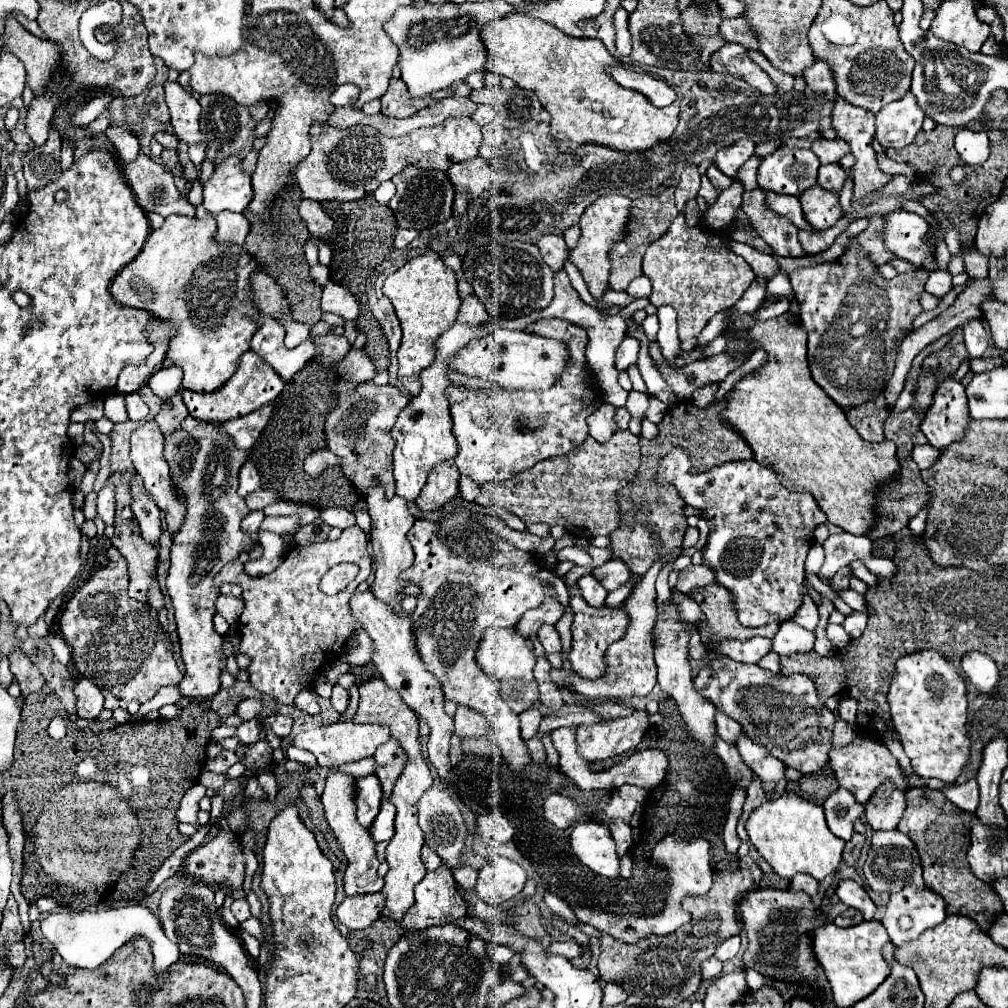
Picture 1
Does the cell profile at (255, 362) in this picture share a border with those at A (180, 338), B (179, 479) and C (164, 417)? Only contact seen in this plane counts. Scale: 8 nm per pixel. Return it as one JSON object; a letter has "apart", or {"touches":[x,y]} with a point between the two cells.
{"A":{"touches":[223,383]},"B":{"touches":[204,420]},"C":{"touches":[185,404]}}

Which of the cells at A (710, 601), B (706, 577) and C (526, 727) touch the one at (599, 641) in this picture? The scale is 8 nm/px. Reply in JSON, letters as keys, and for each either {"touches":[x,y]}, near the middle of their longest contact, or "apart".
{"A":"apart","B":"apart","C":"apart"}

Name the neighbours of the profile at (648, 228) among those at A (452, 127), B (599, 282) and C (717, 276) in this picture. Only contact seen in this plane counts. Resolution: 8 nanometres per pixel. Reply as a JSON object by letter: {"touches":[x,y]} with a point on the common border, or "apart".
{"A":"apart","B":{"touches":[614,242]},"C":{"touches":[664,232]}}

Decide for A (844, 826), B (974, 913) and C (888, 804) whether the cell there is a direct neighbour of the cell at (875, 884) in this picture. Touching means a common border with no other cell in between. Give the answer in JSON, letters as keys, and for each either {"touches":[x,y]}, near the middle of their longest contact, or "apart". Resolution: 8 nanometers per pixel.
{"A":"apart","B":{"touches":[917,852]},"C":{"touches":[885,830]}}

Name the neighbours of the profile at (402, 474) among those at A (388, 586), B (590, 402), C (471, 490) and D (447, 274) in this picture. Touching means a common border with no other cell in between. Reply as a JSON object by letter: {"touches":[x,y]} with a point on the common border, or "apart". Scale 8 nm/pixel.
{"A":{"touches":[402,497]},"B":{"touches":[452,419]},"C":"apart","D":{"touches":[432,360]}}

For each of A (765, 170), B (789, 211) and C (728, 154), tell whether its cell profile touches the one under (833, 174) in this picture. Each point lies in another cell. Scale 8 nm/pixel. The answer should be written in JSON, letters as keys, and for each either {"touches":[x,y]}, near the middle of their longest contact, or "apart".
{"A":{"touches":[817,173]},"B":"apart","C":"apart"}

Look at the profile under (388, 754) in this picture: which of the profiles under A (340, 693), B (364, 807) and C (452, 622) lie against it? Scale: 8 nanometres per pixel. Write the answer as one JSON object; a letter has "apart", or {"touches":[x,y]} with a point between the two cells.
{"A":"apart","B":{"touches":[380,784]},"C":"apart"}

